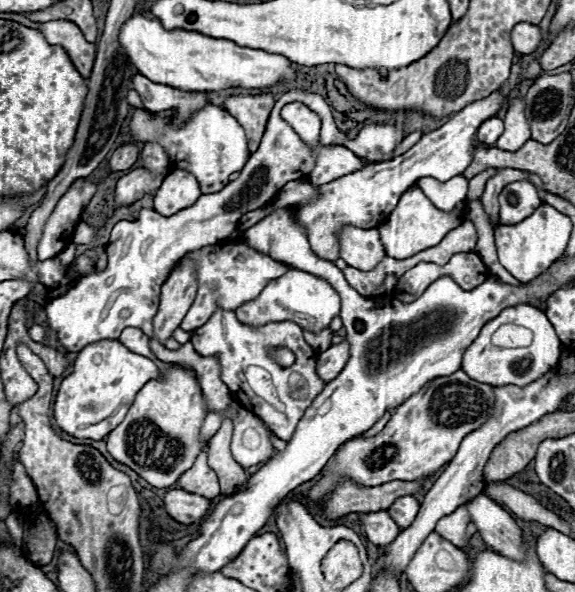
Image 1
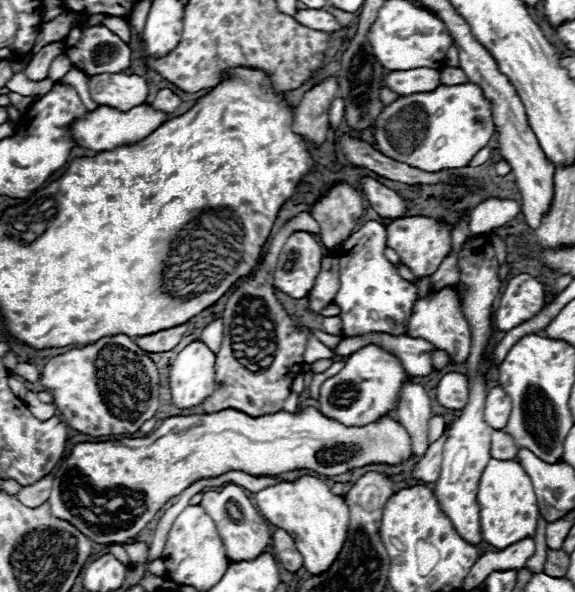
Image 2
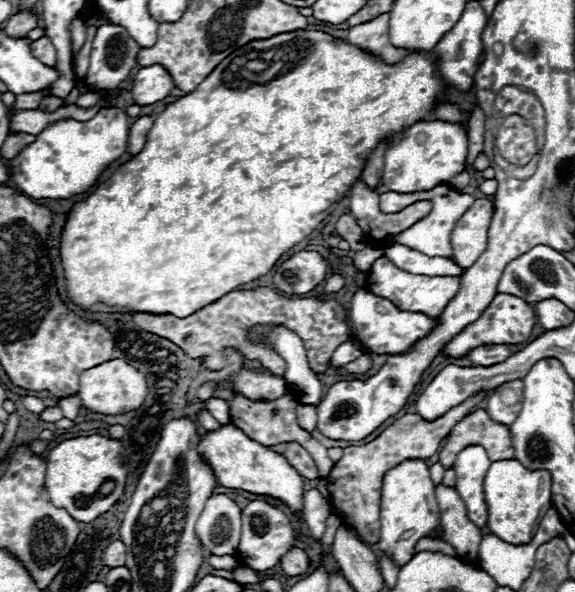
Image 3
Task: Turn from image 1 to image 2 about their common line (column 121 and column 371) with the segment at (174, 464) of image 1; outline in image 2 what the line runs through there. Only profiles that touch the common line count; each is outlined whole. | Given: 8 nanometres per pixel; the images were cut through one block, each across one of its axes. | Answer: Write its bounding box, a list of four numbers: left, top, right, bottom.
[48,408,410,544]

